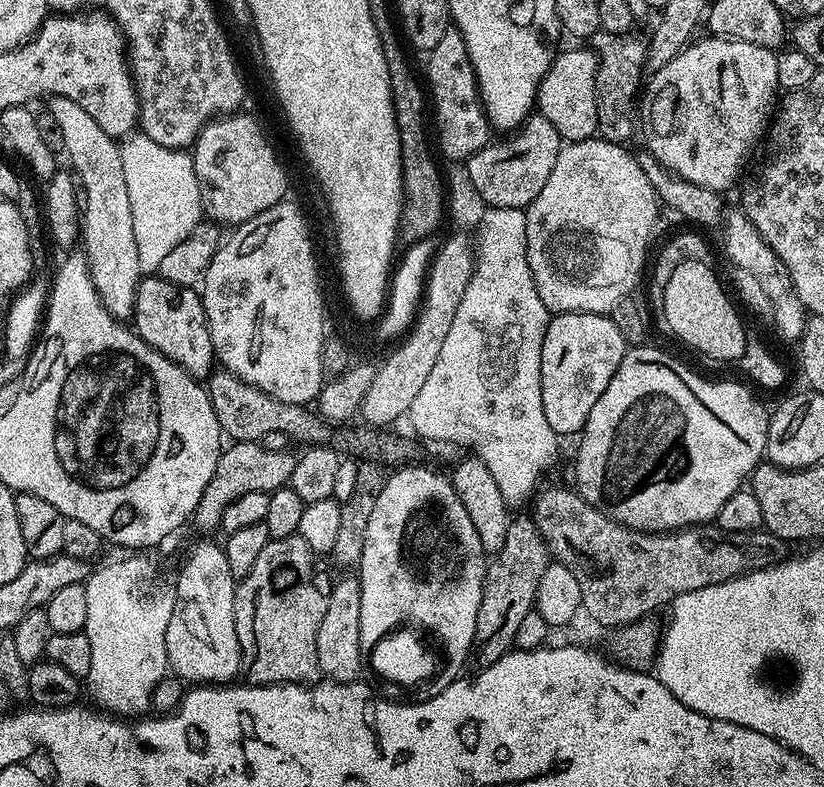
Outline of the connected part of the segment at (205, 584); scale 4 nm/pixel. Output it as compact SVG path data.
M219 543L198 545L180 568L180 577L174 587L170 626L166 626L166 654L169 669L189 685L228 686L241 675L240 643L234 622L237 583L237 577L230 574L230 562L226 562L226 554Z

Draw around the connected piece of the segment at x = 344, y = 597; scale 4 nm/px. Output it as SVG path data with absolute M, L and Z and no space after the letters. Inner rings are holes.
M344 574L333 583L330 603L318 625L318 666L329 681L350 684L361 679L363 664L366 664L366 654L362 650L362 586L359 575Z

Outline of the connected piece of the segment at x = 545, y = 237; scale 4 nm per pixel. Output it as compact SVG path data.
M603 138L590 140L573 140L565 143L558 154L558 162L554 162L554 171L546 186L538 193L538 198L530 202L524 212L526 218L526 258L530 262L530 274L534 274L534 286L538 286L538 298L547 306L549 313L581 312L582 314L598 314L606 316L612 313L614 306L622 302L622 298L633 295L637 291L636 283L640 275L645 275L644 259L648 256L648 243L652 240L652 231L656 228L656 208L658 201L656 192L650 186L646 174L642 174L642 166L635 155L627 152L624 144L615 144Z

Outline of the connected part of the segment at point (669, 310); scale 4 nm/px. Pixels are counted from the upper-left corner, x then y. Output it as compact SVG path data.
M691 260L682 262L682 266L674 269L664 291L664 320L668 323L669 330L686 347L693 348L712 360L736 362L746 350L750 336L749 333L744 333L744 324L732 305L733 297L729 289L720 285L720 280L710 265L708 260Z

